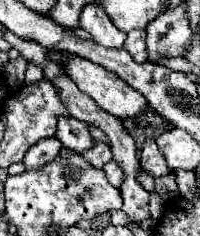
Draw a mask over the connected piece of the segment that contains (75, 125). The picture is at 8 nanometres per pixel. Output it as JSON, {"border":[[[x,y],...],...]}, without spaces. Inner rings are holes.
{"border":[[[60,119],[56,137],[62,141],[62,145],[74,153],[84,153],[94,147],[94,139],[88,131],[86,123],[80,123],[78,119]]]}

